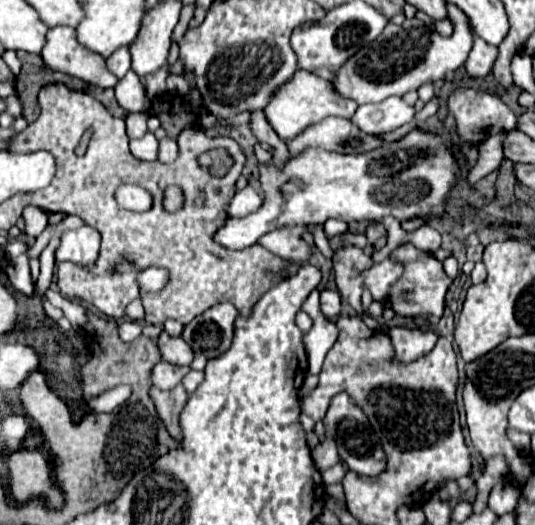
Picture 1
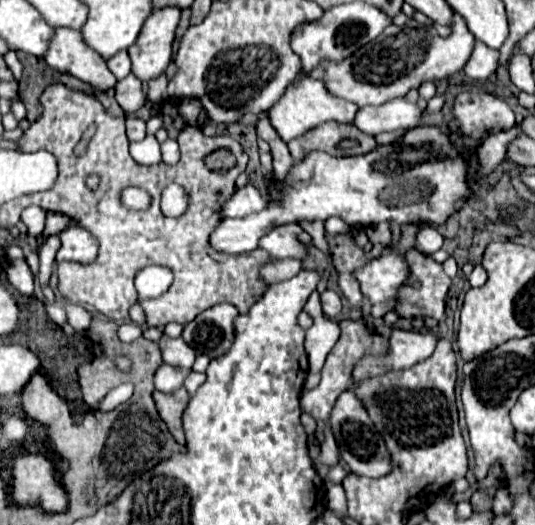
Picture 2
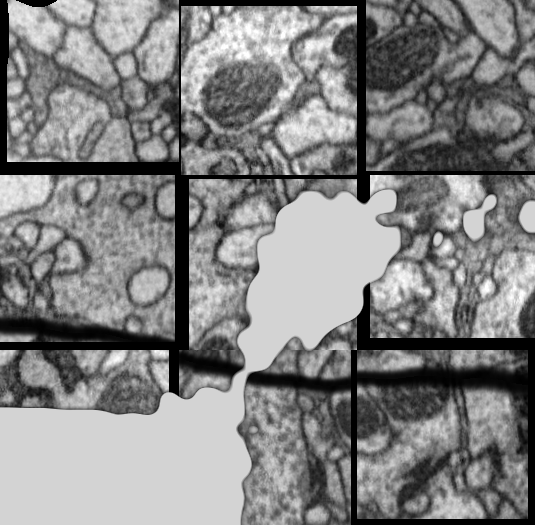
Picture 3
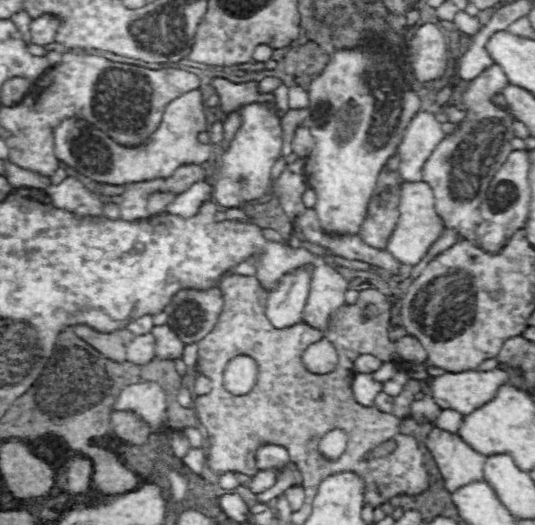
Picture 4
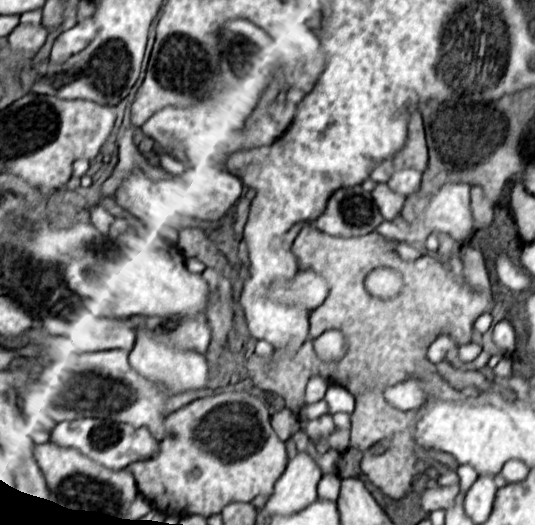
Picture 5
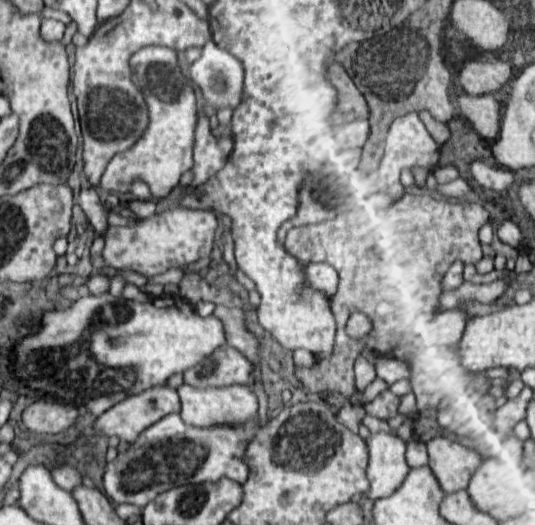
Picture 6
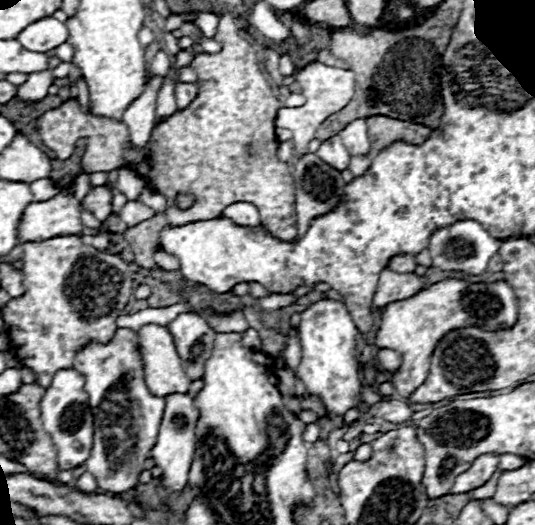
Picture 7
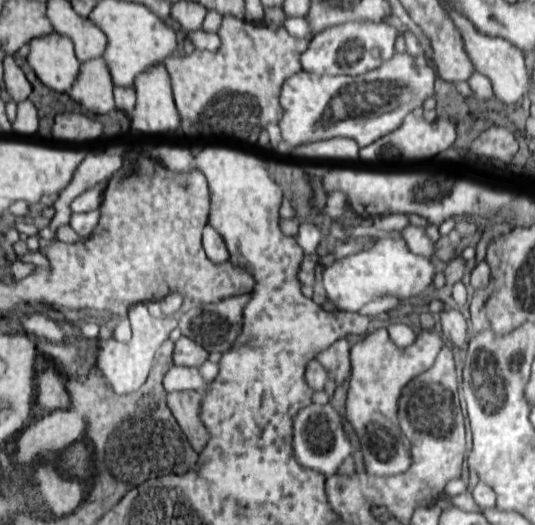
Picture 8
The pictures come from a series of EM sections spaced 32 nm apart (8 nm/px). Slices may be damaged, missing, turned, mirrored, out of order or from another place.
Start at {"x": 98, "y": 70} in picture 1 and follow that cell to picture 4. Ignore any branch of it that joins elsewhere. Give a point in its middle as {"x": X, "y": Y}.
{"x": 458, "y": 463}

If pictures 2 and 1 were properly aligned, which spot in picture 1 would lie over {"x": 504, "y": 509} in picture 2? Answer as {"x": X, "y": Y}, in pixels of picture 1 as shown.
{"x": 504, "y": 509}

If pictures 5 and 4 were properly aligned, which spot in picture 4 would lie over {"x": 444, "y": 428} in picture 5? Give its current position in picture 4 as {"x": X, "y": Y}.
{"x": 341, "y": 494}

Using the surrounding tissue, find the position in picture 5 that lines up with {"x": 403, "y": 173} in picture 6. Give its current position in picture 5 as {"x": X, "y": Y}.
{"x": 432, "y": 234}

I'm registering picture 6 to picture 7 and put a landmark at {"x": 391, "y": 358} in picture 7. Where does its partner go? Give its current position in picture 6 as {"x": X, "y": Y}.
{"x": 138, "y": 184}

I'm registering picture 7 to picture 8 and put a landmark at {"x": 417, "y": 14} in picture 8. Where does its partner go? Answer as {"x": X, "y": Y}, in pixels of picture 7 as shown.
{"x": 60, "y": 494}

